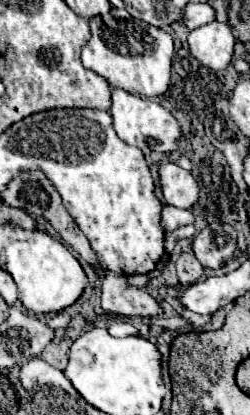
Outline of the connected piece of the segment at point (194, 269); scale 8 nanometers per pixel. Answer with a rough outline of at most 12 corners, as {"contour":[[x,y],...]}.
{"contour":[[191,254],[177,256],[179,284],[195,284],[205,268]]}

